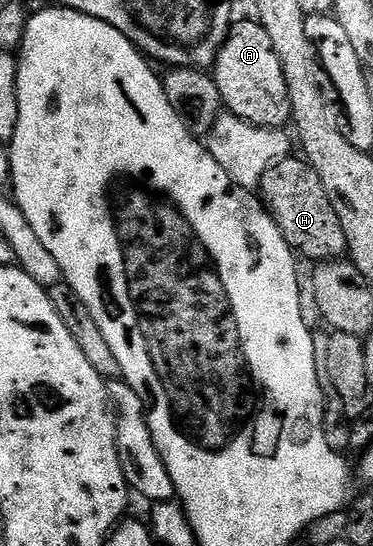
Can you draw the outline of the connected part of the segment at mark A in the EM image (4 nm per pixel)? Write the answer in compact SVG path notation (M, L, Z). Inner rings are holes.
M257 19L231 23L230 32L212 65L212 75L229 115L258 128L285 129L291 123L288 82L284 82L284 70L280 58L276 58L276 50L272 50L268 30L264 30Z

